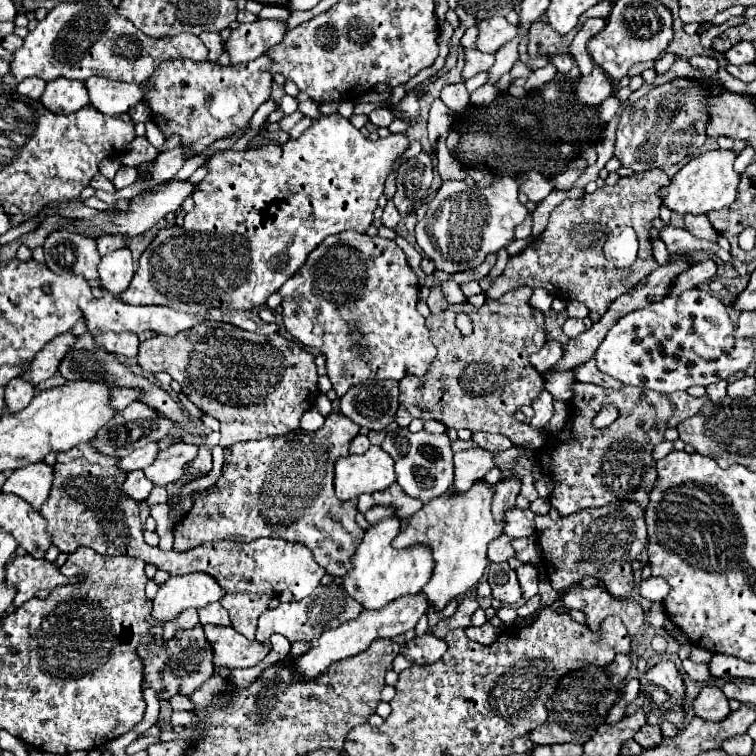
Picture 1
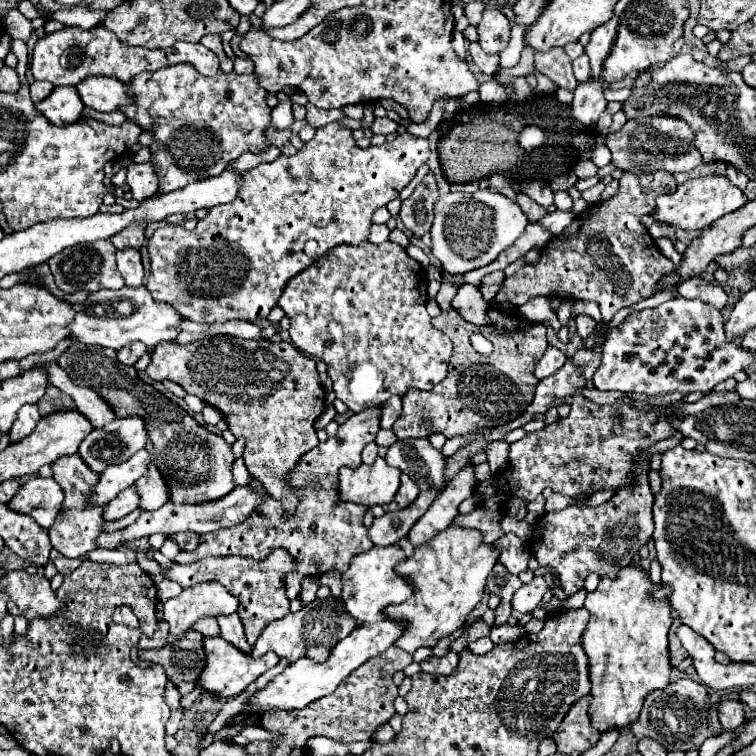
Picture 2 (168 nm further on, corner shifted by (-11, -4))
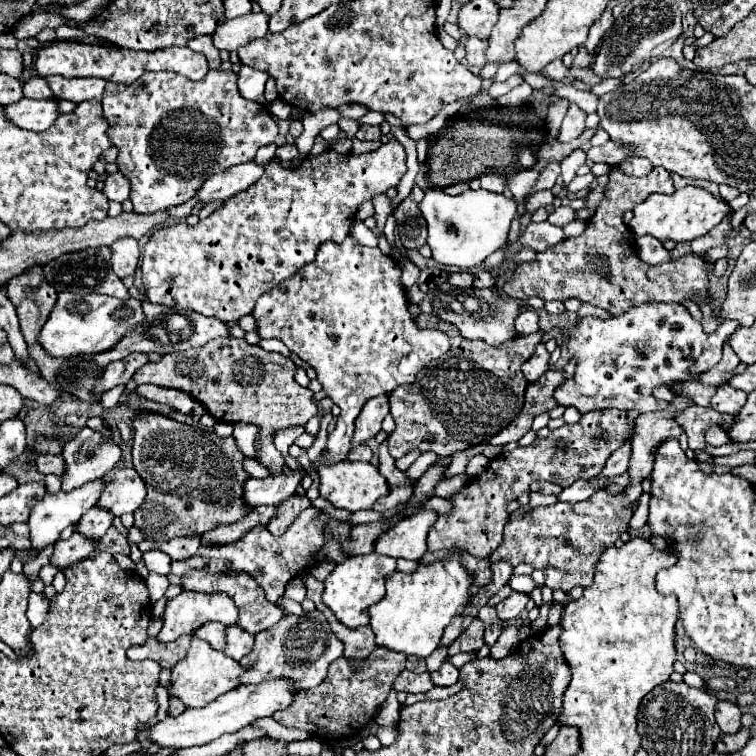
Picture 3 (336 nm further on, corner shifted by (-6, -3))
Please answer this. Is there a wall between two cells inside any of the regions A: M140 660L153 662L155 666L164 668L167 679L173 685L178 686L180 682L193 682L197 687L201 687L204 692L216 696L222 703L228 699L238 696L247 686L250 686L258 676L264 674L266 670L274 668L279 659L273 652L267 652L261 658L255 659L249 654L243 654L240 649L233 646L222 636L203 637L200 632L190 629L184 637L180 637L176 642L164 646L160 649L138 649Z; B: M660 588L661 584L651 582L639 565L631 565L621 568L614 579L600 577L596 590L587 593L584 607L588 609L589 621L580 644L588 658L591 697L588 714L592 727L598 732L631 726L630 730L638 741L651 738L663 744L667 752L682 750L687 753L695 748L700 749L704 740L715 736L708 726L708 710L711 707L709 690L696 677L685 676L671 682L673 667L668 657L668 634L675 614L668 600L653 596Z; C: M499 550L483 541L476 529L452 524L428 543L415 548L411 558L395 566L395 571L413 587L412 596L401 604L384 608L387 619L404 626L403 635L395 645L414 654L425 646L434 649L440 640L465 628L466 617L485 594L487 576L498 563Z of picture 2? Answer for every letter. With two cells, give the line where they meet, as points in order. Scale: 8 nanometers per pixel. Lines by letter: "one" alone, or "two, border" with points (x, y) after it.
A: two, border (203, 637), (204, 665), (195, 683)
B: two, border (671, 682), (661, 689), (654, 689), (643, 700), (637, 720), (630, 725)
C: one

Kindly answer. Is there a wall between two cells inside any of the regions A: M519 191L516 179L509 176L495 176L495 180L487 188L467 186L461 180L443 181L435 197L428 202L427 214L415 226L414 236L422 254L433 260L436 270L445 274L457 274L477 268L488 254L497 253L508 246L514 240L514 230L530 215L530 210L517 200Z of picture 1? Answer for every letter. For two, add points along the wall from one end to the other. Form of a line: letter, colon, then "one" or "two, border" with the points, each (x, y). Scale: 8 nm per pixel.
A: one

